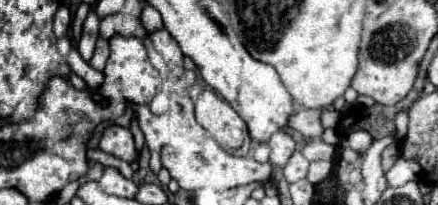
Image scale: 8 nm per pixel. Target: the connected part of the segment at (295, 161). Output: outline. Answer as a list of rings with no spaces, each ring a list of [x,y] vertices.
[[[294,151],[294,155],[290,157],[290,161],[288,161],[288,165],[282,169],[282,173],[284,173],[284,177],[288,179],[288,183],[294,183],[294,181],[300,181],[300,179],[306,177],[308,165],[310,165],[310,161],[304,159],[304,155],[302,155],[300,151]]]

